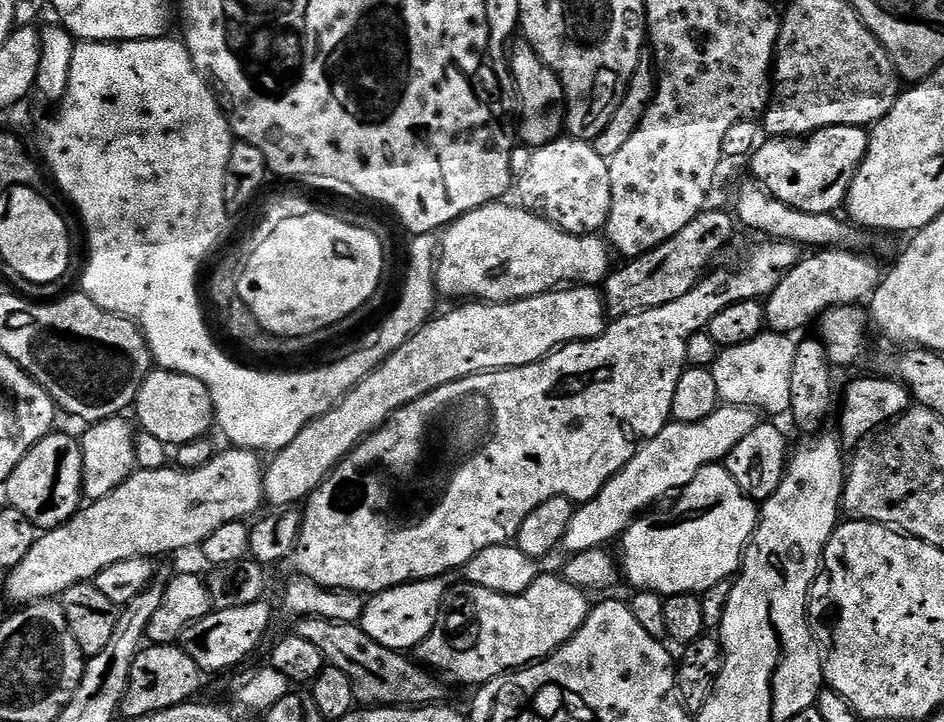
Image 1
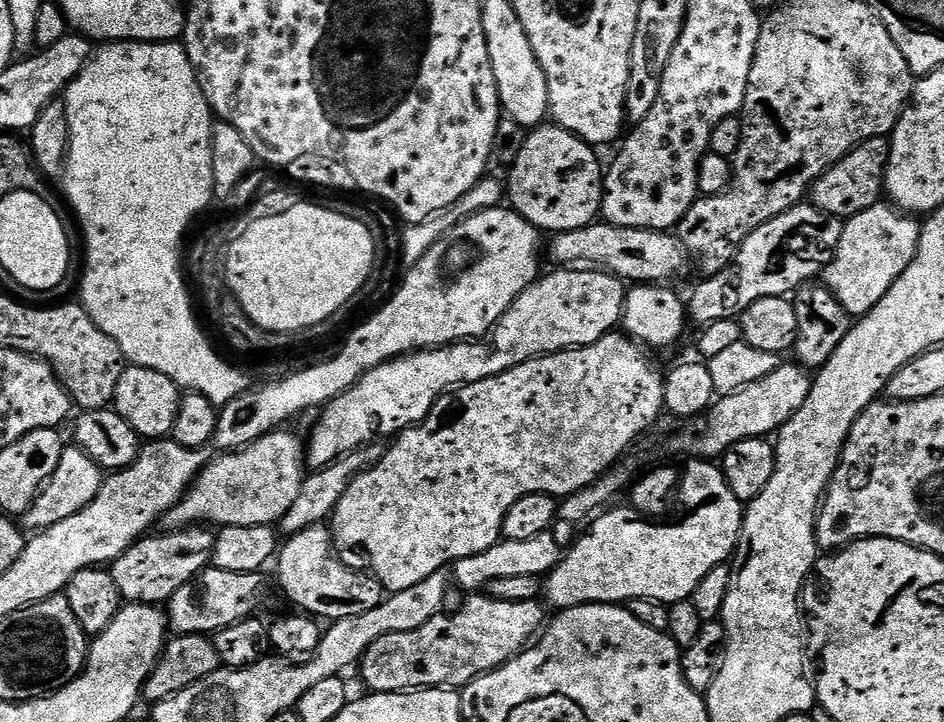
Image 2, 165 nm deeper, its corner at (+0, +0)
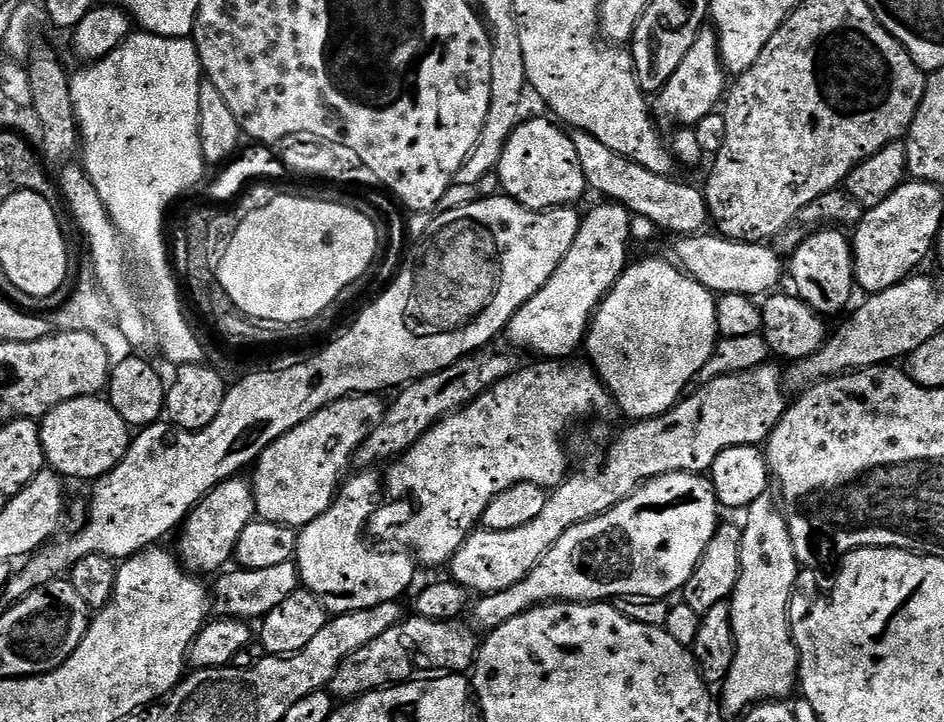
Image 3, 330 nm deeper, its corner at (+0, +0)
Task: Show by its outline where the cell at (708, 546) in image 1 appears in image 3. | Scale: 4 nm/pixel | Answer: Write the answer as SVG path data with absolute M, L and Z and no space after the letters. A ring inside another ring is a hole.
M671 472L658 478L644 481L634 494L630 494L618 506L614 506L606 514L590 518L581 524L570 526L554 546L536 563L534 570L526 574L514 586L504 592L489 592L475 601L476 620L491 630L510 622L531 608L538 608L549 602L608 602L618 596L638 594L646 598L672 598L690 582L702 554L706 554L706 546L710 546L710 538L714 538L721 523L722 509L716 502L711 479L698 472Z

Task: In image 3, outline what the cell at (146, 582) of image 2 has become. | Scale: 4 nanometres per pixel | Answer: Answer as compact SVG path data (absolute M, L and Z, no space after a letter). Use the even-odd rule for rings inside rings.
M244 478L223 480L221 484L211 488L180 525L175 537L177 540L174 552L187 571L193 574L216 574L225 567L223 564L227 560L231 561L235 557L238 537L256 516L256 503L252 498L251 485L247 479L240 479Z

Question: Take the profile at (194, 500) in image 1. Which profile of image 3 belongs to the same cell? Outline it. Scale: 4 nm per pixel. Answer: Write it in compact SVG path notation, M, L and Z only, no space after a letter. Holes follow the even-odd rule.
M376 394L343 396L266 446L250 475L256 516L299 530L326 514L336 498L342 477L349 471L348 464L350 468L353 463L358 446L384 416L386 404L380 400L383 399Z

